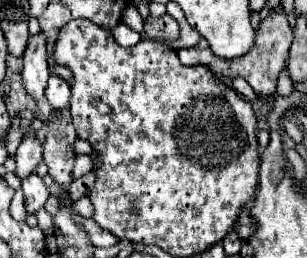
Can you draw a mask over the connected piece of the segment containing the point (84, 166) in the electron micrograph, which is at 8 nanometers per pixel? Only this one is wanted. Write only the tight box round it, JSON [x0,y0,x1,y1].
[72,155,94,177]

